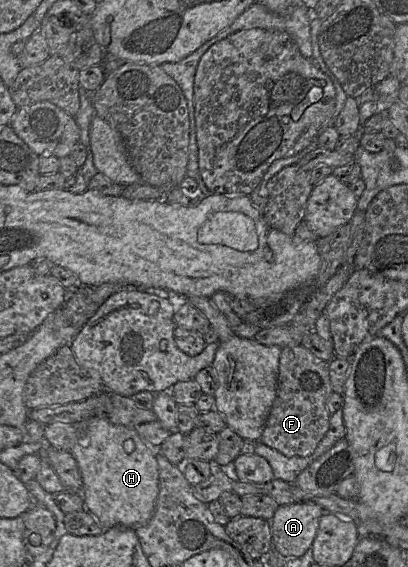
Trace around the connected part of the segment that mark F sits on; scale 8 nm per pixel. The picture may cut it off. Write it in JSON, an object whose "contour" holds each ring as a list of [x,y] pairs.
{"contour":[[[301,344],[282,348],[276,397],[259,441],[286,457],[311,455],[329,429],[331,414],[328,411],[328,400],[332,392],[328,362],[319,359]]]}

